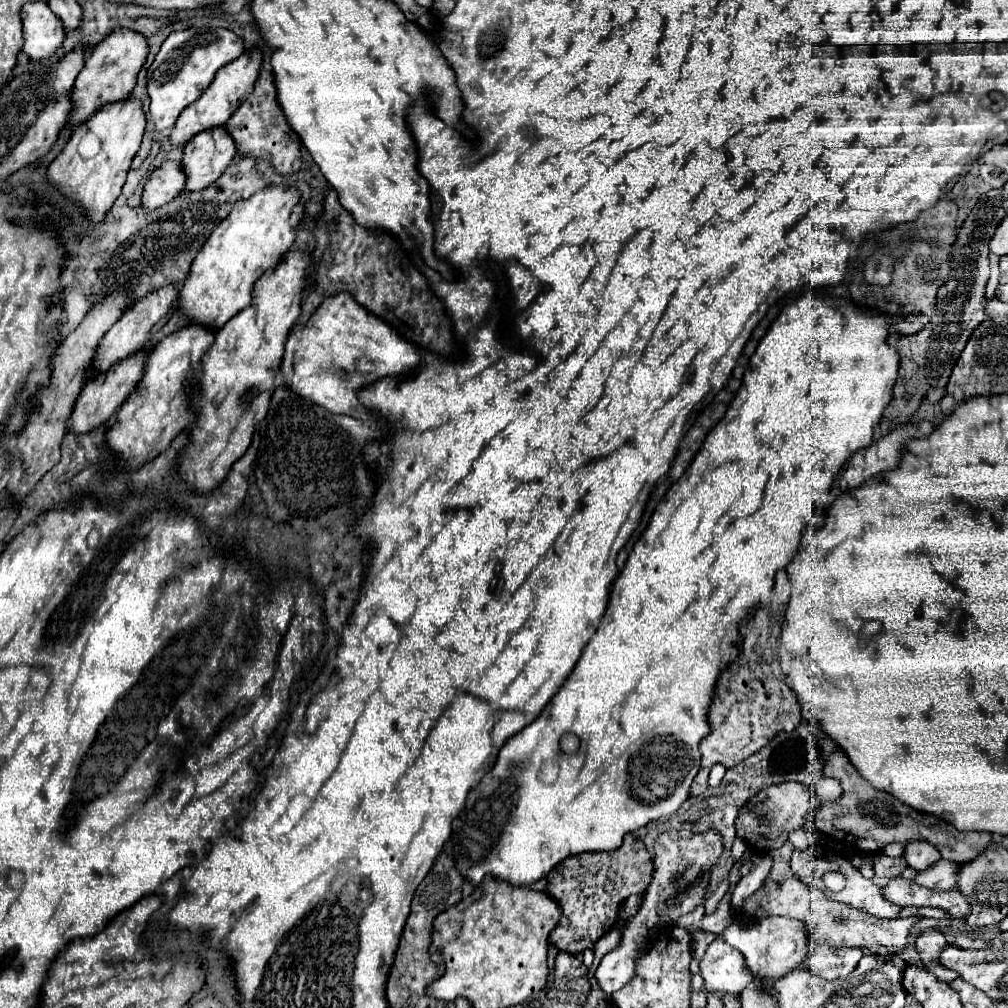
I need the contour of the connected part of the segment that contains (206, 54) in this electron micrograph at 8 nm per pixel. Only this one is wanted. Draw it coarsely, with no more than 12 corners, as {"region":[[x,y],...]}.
{"region":[[229,29],[171,33],[149,67],[151,121],[173,127],[225,63]]}

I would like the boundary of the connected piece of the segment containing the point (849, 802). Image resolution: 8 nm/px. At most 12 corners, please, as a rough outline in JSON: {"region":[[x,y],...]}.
{"region":[[841,751],[823,767],[841,781],[817,825],[877,855],[929,841],[963,865],[991,841],[961,833],[873,789]]}

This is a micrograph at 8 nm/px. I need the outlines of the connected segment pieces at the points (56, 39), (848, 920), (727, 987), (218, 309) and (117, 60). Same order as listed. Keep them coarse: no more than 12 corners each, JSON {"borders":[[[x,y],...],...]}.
{"borders":[[[25,3],[23,51],[41,59],[65,39],[49,5]],[[795,877],[765,883],[735,919],[803,921],[809,939],[901,953],[919,917],[871,917]],[[717,937],[701,959],[705,991],[741,995],[755,975]],[[269,185],[231,209],[179,289],[221,329],[291,249],[311,189]],[[117,27],[87,55],[73,89],[77,127],[129,97],[145,35]]]}

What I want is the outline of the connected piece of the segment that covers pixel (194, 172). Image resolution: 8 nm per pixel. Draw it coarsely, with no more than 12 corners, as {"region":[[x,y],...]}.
{"region":[[223,125],[191,137],[185,189],[211,185],[235,155]]}

